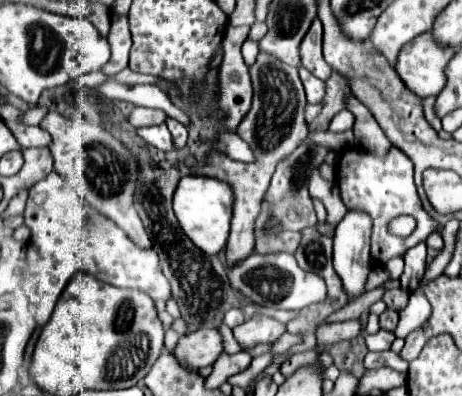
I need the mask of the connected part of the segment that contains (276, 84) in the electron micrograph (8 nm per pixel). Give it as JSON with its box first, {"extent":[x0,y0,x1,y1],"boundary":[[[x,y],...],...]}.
{"extent":[196,52,308,266],"boundary":[[[258,52],[256,62],[252,66],[248,66],[248,70],[250,70],[250,78],[252,78],[254,98],[252,98],[252,106],[250,106],[248,114],[244,116],[244,120],[236,132],[250,144],[250,148],[256,154],[256,162],[244,164],[244,162],[230,160],[224,154],[216,154],[208,160],[208,166],[204,166],[202,170],[196,172],[196,174],[214,176],[218,180],[224,180],[232,188],[232,194],[234,194],[234,214],[232,216],[234,218],[230,224],[230,238],[226,244],[228,266],[240,264],[242,260],[246,260],[246,256],[250,256],[254,252],[254,220],[258,216],[260,202],[270,186],[274,168],[280,162],[280,158],[292,154],[292,146],[296,146],[308,132],[304,126],[306,124],[304,110],[302,108],[292,110],[292,96],[304,96],[304,88],[302,88],[298,70],[294,66],[284,64],[282,60],[278,60],[276,56],[272,56],[268,52]]]}

